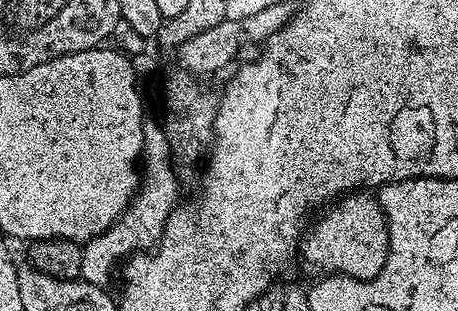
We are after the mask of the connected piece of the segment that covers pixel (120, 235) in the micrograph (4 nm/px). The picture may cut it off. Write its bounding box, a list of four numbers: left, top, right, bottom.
[81,119,180,286]

